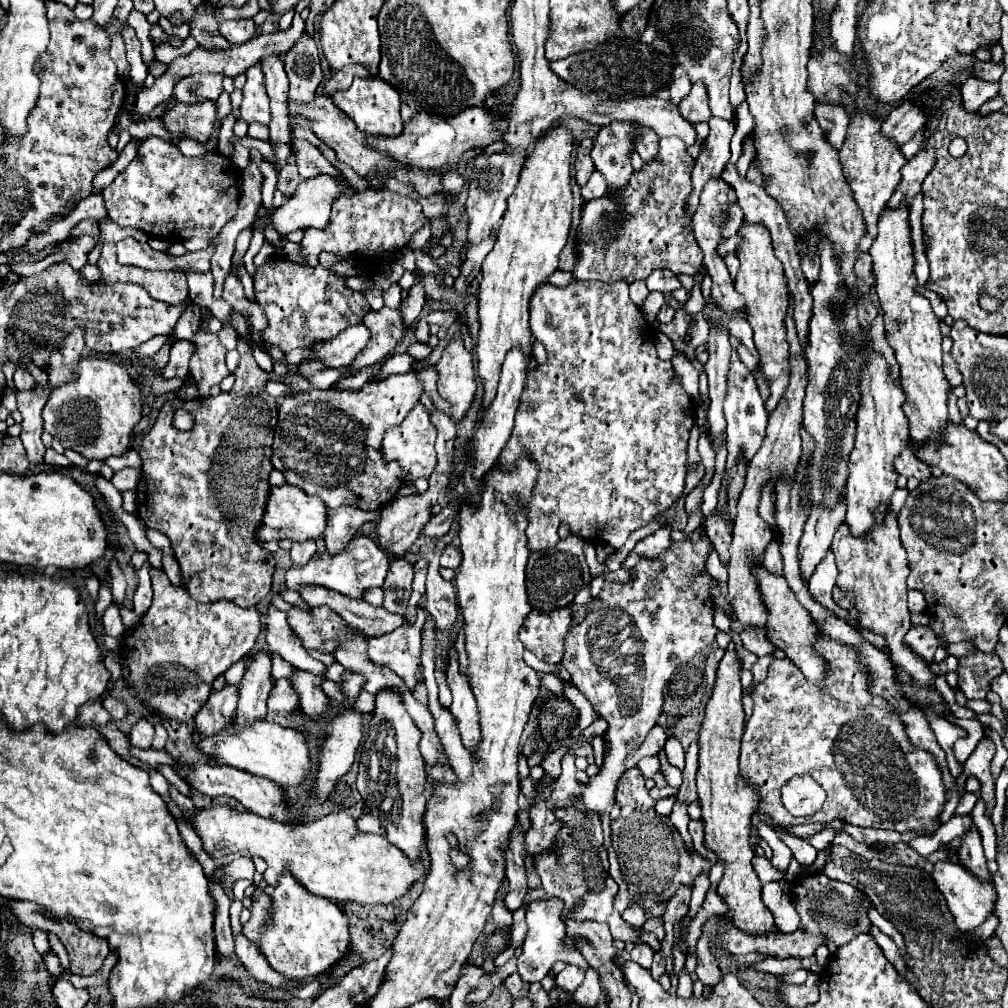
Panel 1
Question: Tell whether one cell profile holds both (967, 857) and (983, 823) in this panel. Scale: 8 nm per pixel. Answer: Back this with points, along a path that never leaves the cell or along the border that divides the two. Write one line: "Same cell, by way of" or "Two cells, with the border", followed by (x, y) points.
Two cells, with the border (973, 824), (976, 826), (977, 832), (980, 834), (983, 852), (987, 860)

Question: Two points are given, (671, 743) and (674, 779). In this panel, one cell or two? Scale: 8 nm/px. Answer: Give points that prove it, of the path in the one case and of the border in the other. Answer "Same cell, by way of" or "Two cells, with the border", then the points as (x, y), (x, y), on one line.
Two cells, with the border (664, 748), (668, 763), (671, 763), (683, 772)

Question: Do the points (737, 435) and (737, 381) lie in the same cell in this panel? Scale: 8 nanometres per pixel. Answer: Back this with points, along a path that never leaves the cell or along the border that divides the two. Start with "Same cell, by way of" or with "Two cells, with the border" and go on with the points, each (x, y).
Same cell, by way of (733, 431), (730, 386)

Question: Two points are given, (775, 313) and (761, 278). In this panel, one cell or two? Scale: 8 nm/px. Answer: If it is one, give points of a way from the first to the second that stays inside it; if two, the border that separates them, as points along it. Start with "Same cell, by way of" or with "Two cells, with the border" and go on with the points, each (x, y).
Same cell, by way of (771, 296)

